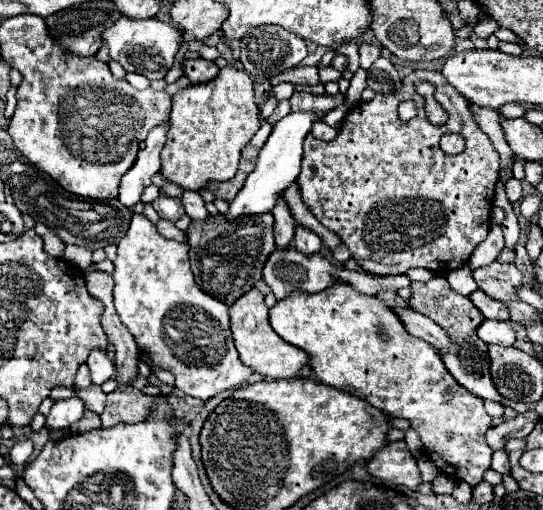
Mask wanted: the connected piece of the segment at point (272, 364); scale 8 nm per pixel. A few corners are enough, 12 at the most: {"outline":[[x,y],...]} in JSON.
{"outline":[[259,290],[231,308],[245,366],[265,378],[293,378],[307,352],[269,324]]}

